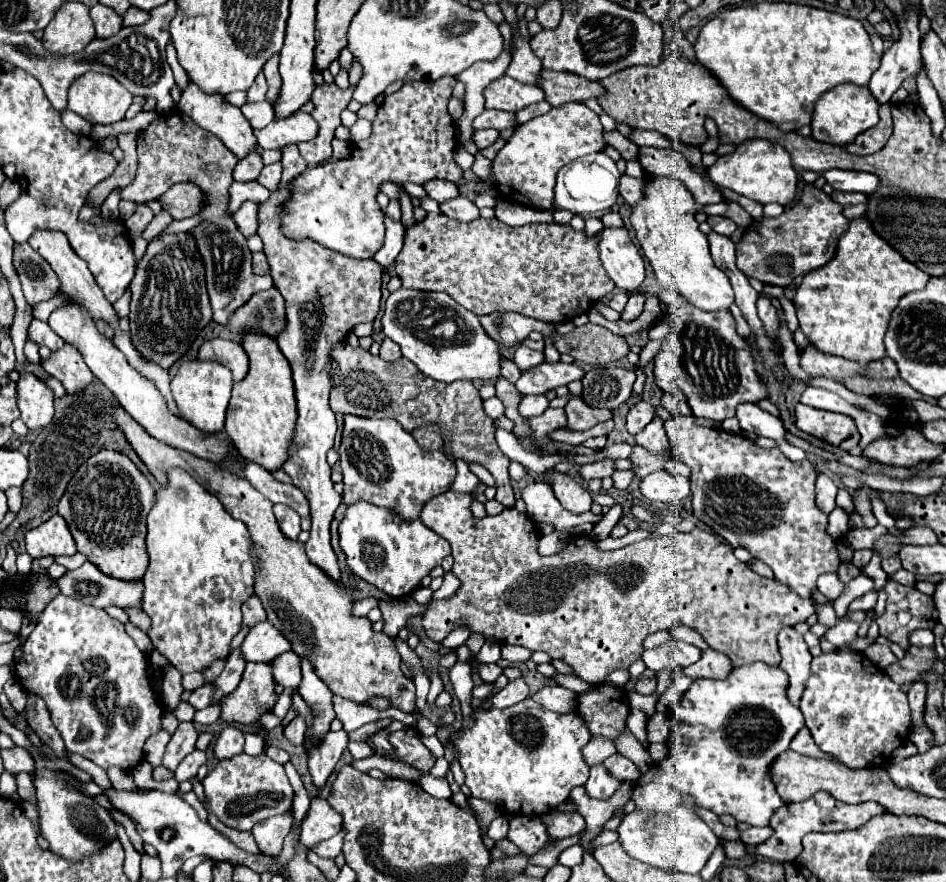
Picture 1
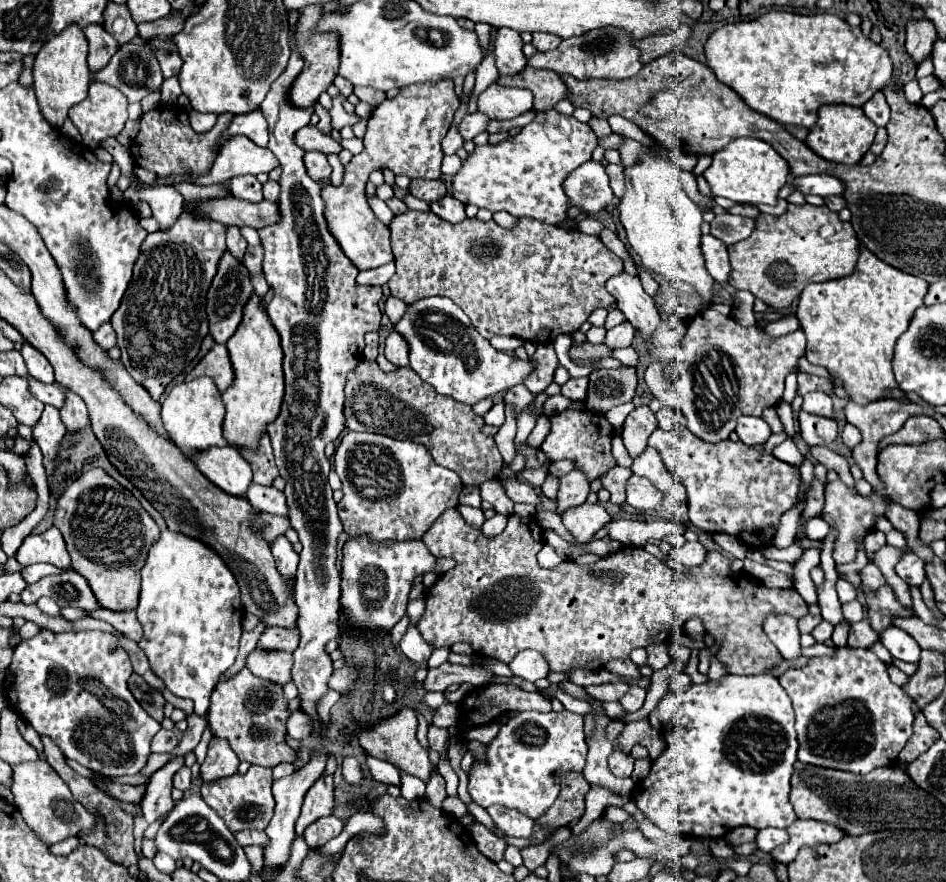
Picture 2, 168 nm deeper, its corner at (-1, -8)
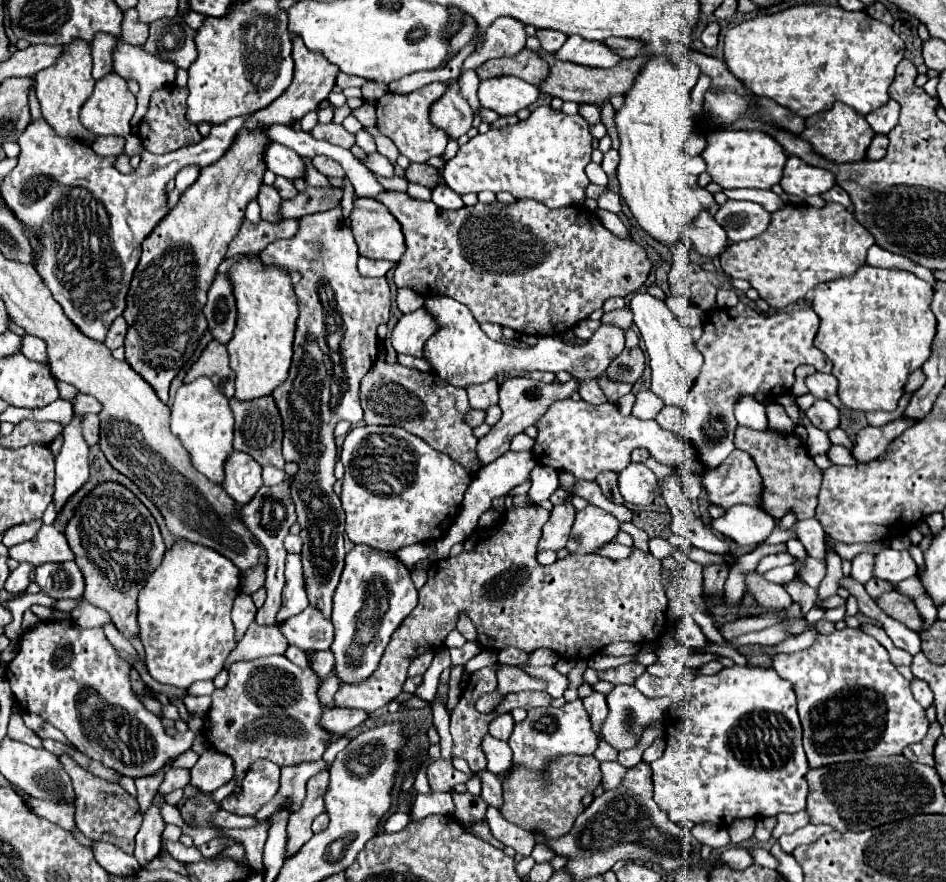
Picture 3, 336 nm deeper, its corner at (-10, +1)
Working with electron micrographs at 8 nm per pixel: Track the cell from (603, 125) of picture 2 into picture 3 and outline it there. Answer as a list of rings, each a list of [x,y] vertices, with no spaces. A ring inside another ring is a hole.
[[[580,104],[580,116],[584,116],[590,124],[600,124],[600,106],[594,104]]]

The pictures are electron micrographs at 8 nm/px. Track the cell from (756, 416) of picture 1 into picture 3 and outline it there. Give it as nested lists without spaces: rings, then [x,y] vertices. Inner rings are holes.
[[[744,396],[744,398],[738,400],[738,404],[734,408],[734,414],[736,414],[736,420],[738,420],[740,426],[754,428],[758,432],[762,432],[762,430],[768,428],[768,418],[766,418],[764,404],[756,402],[750,396]]]

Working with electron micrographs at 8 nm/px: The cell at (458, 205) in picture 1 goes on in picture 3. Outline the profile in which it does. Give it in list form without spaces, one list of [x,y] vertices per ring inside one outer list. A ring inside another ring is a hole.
[[[438,184],[432,190],[432,202],[440,208],[446,208],[446,210],[458,210],[458,208],[464,206],[462,196],[456,194],[452,188],[448,188],[446,184]]]

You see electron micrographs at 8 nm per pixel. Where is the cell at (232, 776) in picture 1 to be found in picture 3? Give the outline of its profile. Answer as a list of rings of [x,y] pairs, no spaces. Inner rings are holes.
[[[256,760],[242,782],[242,790],[222,800],[222,808],[238,816],[254,816],[280,788],[280,768],[270,760]]]

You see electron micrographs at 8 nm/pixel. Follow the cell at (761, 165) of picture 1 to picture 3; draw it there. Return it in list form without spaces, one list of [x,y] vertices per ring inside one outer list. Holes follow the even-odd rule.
[[[716,130],[706,134],[706,148],[702,158],[706,160],[712,182],[722,188],[756,188],[770,190],[780,182],[784,164],[788,160],[784,148],[766,132],[760,130]]]

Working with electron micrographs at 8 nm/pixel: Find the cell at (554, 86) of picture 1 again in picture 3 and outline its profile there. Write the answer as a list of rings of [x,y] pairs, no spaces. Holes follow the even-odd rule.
[[[524,48],[520,54],[510,56],[510,58],[494,58],[488,60],[486,64],[482,64],[476,72],[482,80],[486,78],[496,78],[496,76],[518,76],[534,86],[542,86],[542,82],[546,80],[546,74],[550,66],[534,52],[530,52],[528,48]]]

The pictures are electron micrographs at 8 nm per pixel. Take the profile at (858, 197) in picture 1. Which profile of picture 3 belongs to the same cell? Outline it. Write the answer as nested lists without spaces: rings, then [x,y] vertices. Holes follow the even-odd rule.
[[[834,186],[834,188],[830,188],[828,192],[824,192],[822,198],[824,198],[826,202],[838,202],[838,204],[842,204],[842,206],[846,206],[846,208],[852,204],[852,202],[850,202],[850,196],[848,196],[840,186]]]

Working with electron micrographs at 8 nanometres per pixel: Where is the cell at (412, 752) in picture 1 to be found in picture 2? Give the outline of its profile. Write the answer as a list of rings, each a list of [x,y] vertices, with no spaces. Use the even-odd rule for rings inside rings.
[[[433,773],[433,777],[431,777],[429,783],[427,783],[427,801],[429,801],[433,807],[441,809],[445,797],[447,797],[445,781],[443,781],[443,777],[441,777],[439,773]]]

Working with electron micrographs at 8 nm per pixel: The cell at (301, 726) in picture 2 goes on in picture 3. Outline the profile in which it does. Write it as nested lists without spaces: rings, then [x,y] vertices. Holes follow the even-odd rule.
[[[322,704],[322,720],[320,728],[334,734],[346,734],[358,726],[364,724],[368,718],[368,712],[356,710],[356,708],[336,708],[336,706],[324,706]]]

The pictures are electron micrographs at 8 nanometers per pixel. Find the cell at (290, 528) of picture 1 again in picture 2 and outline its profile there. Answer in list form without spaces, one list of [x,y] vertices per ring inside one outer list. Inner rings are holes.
[[[279,537],[273,547],[271,547],[271,553],[275,557],[275,565],[277,565],[277,571],[279,575],[291,583],[295,579],[295,571],[297,571],[297,563],[299,563],[299,555],[293,551],[291,543],[285,539],[285,537]]]

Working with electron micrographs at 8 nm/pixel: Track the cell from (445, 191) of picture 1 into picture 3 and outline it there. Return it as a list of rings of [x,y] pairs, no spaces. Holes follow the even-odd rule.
[[[410,164],[406,170],[406,180],[434,190],[440,184],[440,172],[430,164]]]

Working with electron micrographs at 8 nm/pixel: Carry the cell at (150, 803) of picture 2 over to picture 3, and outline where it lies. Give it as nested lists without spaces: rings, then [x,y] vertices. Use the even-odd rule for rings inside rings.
[[[158,792],[150,804],[150,808],[144,812],[144,822],[140,832],[136,834],[136,860],[144,866],[148,860],[152,860],[160,852],[162,842],[162,830],[166,826],[160,808],[166,804],[166,798]]]

